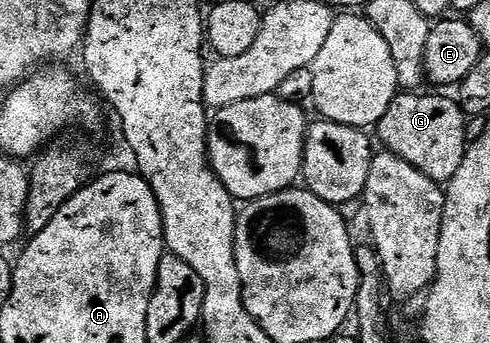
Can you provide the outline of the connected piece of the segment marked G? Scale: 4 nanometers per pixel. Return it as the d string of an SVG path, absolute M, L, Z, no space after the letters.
M400 92L395 95L393 104L389 104L389 112L379 121L377 133L386 149L413 164L425 176L435 182L446 184L457 176L457 168L461 168L461 160L465 160L465 152L469 145L467 125L469 119L459 107L454 97L446 98L446 93Z

